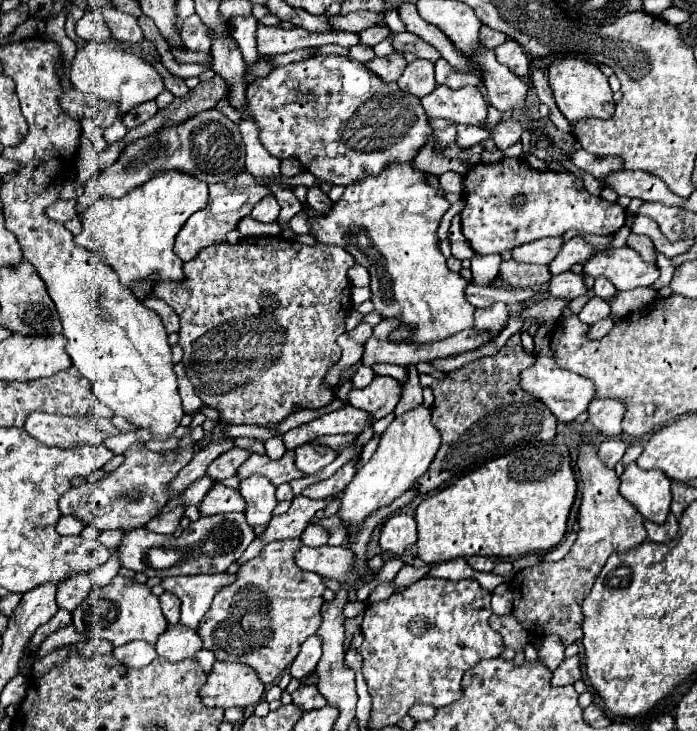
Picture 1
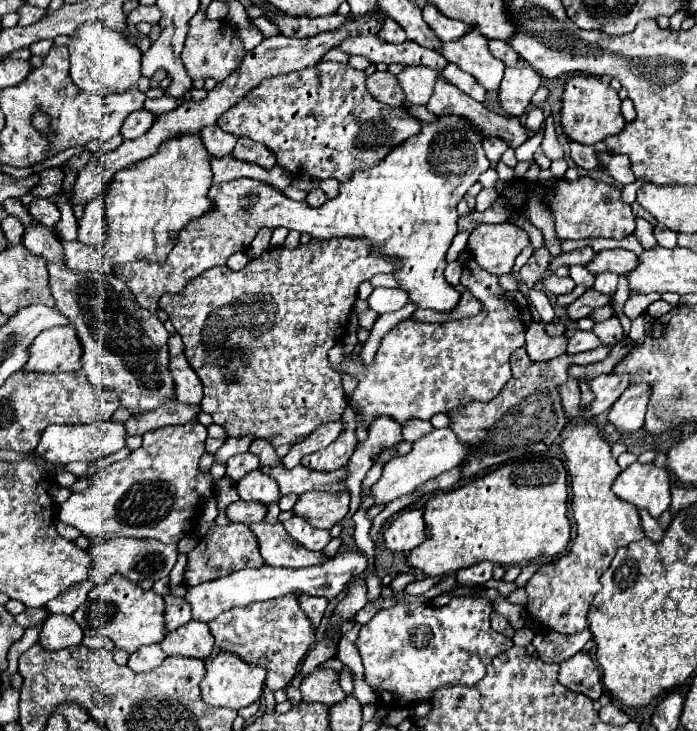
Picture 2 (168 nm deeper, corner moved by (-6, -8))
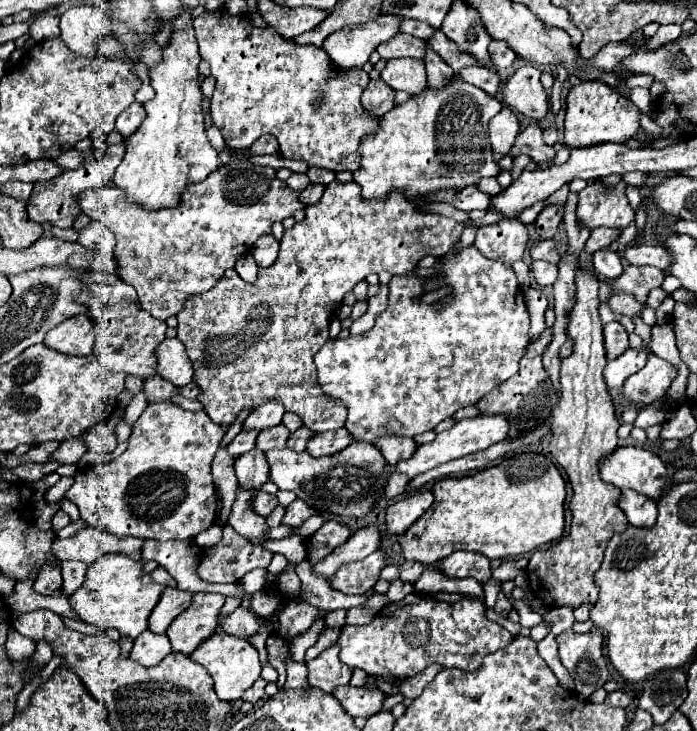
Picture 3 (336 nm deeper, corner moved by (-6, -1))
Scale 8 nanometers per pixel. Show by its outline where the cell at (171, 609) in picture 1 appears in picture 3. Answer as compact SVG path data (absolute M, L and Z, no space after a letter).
M167 587L159 599L159 605L155 605L149 617L149 629L153 633L165 633L171 621L191 605L191 599L193 599L193 593Z

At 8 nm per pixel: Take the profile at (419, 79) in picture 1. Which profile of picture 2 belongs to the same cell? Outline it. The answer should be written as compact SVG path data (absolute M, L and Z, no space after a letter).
M427 66L403 68L403 72L397 74L397 80L405 92L405 102L407 104L427 104L433 94L437 76L439 74Z

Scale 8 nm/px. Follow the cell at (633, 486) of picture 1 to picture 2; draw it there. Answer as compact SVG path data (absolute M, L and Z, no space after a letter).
M633 462L613 482L613 494L637 508L649 510L653 518L659 518L671 504L669 474L663 466L649 462Z

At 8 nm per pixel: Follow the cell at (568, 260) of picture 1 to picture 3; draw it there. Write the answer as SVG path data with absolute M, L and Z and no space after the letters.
M629 245L619 257L629 265L653 265L659 269L667 269L667 261L671 261L661 245Z

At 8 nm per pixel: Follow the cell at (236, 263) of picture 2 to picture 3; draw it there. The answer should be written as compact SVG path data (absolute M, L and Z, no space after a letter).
M243 253L241 257L237 257L235 271L237 271L247 283L253 283L253 281L257 279L257 263L255 263L255 259L251 257L251 253Z

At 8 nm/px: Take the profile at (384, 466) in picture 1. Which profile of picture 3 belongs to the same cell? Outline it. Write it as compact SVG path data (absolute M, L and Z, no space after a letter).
M491 415L491 417L473 417L473 419L463 419L463 421L457 421L451 429L439 433L435 437L435 441L431 443L425 443L425 445L419 445L415 449L415 453L409 457L409 459L403 459L395 465L395 471L401 473L401 475L407 475L409 479L433 469L433 467L439 467L447 461L453 461L453 459L459 459L459 457L465 457L469 453L477 453L477 451L483 451L487 447L491 447L493 443L499 443L507 437L507 431L509 431L509 425L507 425L507 419L503 419L503 415Z

